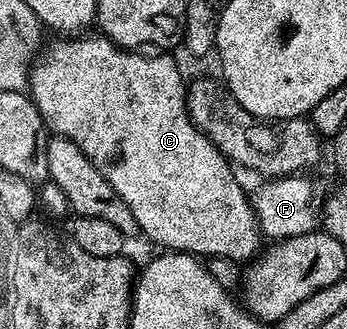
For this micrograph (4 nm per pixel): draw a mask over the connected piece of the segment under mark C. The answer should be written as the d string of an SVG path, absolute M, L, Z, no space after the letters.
M83 34L78 38L55 38L59 40L53 41L47 49L44 47L38 53L34 63L30 65L29 95L34 100L44 125L54 135L69 138L95 163L97 170L101 170L101 174L111 183L117 195L126 202L129 210L133 210L133 218L137 218L137 226L140 233L144 237L147 235L153 243L160 244L160 249L194 254L199 258L224 256L227 260L250 261L261 248L261 243L259 244L259 240L261 241L259 221L255 218L255 211L251 209L248 193L246 191L243 193L243 188L239 185L238 178L231 173L233 168L227 157L191 121L191 113L187 111L188 85L185 83L185 80L183 84L183 76L179 73L179 68L175 65L174 58L167 56L171 54L155 54L155 57L143 56L147 54L139 50L124 50L102 34L96 34L96 36L87 35L91 34Z

